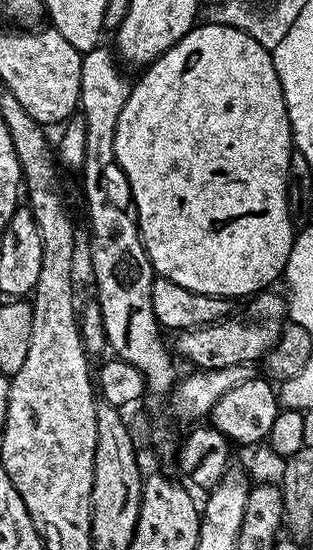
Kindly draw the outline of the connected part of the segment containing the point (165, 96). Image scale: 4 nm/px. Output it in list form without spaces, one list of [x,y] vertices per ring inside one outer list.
[[[200,22],[192,27],[173,48],[166,50],[160,55],[160,57],[147,65],[147,67],[143,69],[142,75],[144,75],[144,77],[142,77],[137,84],[135,81],[135,83],[131,85],[128,94],[128,101],[125,106],[123,106],[122,113],[119,115],[118,127],[115,130],[114,150],[115,158],[117,162],[119,162],[120,169],[122,169],[126,174],[128,185],[131,188],[132,202],[140,230],[140,238],[144,244],[144,248],[147,250],[153,269],[155,269],[159,275],[164,276],[168,280],[173,280],[182,286],[186,286],[186,290],[194,290],[198,294],[206,294],[207,296],[222,296],[225,298],[233,298],[232,296],[244,296],[243,298],[251,298],[255,296],[256,293],[265,291],[266,286],[275,285],[272,283],[274,283],[276,279],[279,281],[284,275],[284,267],[290,258],[290,250],[292,249],[292,241],[294,239],[294,227],[292,228],[294,217],[288,210],[288,195],[286,194],[286,186],[288,185],[289,176],[289,162],[294,151],[294,145],[292,142],[292,127],[289,122],[289,112],[286,110],[285,96],[282,94],[282,90],[280,89],[278,74],[274,70],[271,51],[268,51],[259,45],[249,33],[243,32],[240,29],[234,29],[228,25],[214,25]]]

